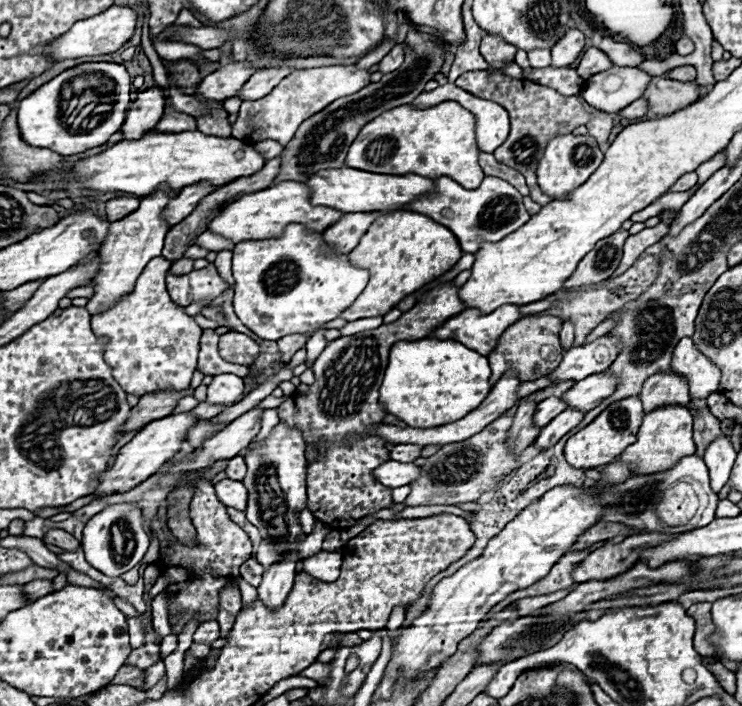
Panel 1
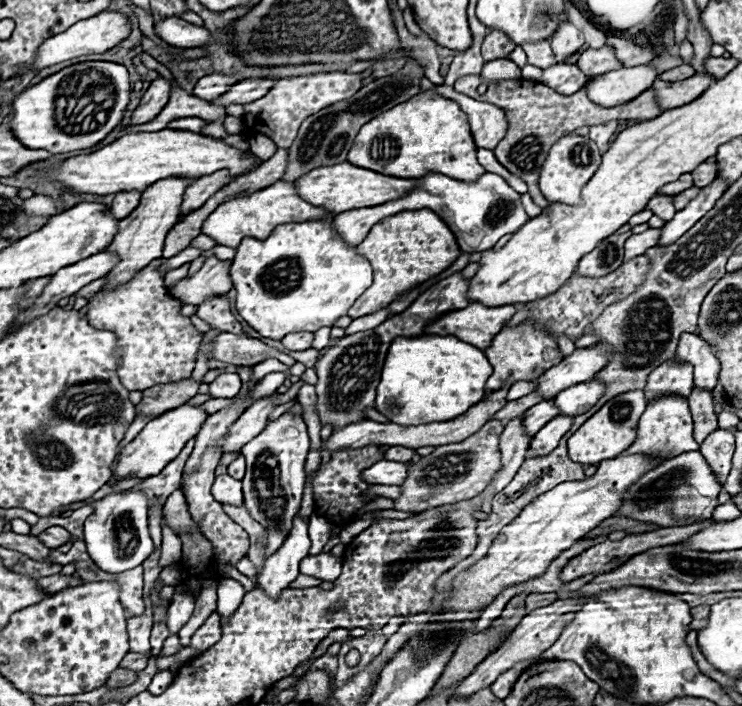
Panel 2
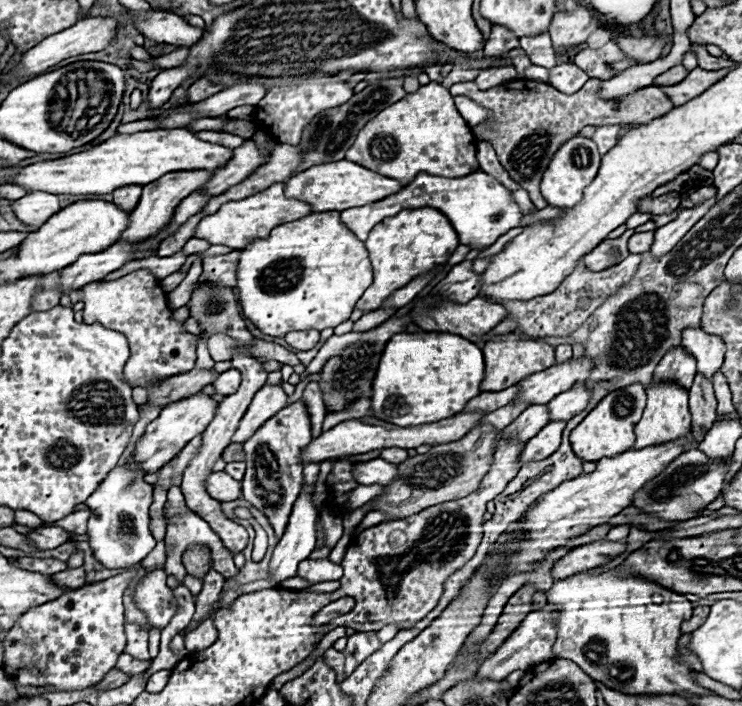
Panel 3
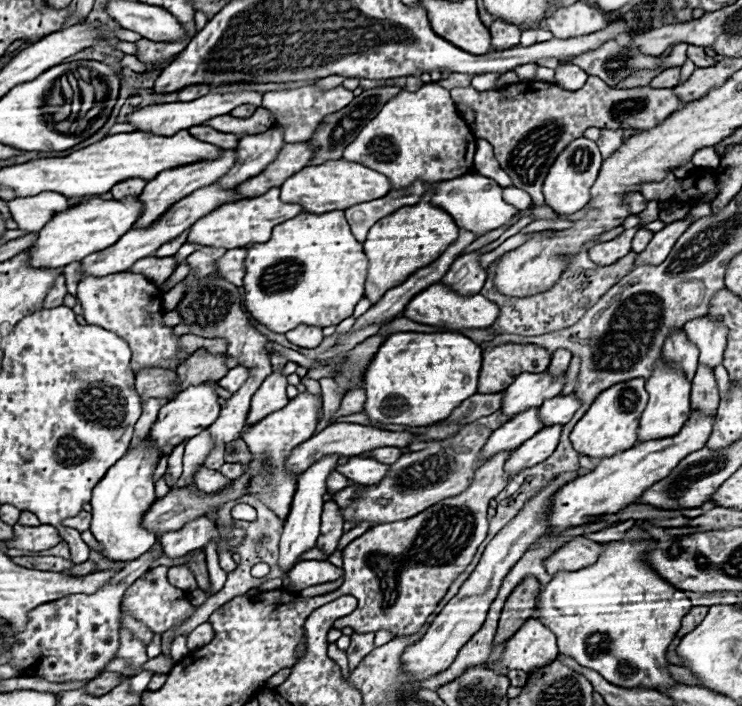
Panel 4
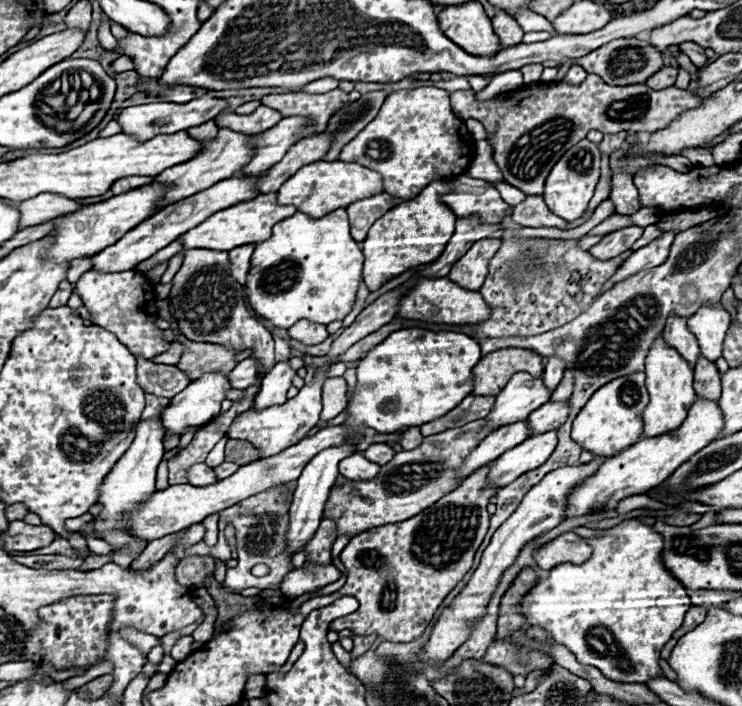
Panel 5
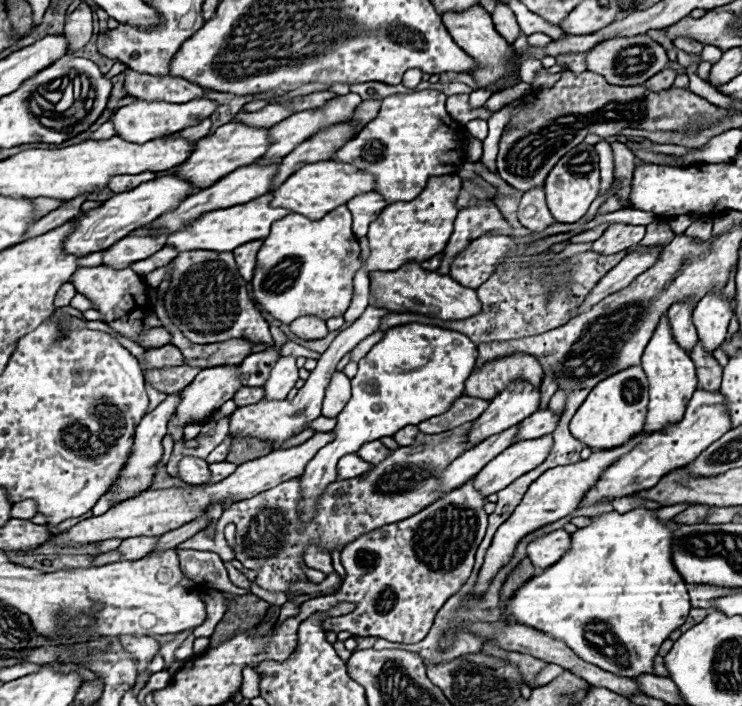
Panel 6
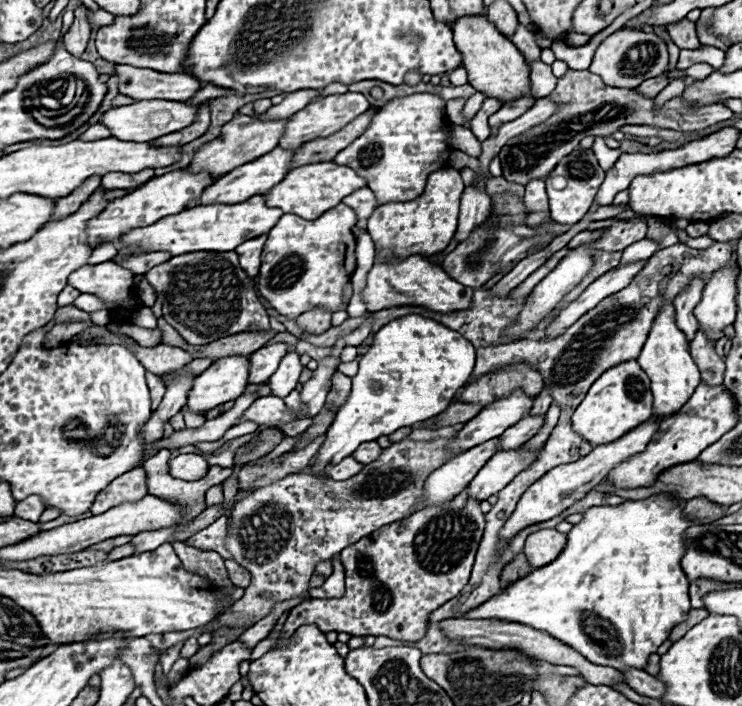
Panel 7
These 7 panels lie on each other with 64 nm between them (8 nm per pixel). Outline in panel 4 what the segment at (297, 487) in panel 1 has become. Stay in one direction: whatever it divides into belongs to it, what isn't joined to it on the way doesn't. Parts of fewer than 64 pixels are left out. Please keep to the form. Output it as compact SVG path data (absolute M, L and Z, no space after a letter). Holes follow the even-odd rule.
M300 392L284 408L270 412L262 420L246 426L240 432L240 438L248 444L254 458L248 464L250 472L254 474L254 478L250 480L250 496L258 496L280 518L286 518L290 512L290 504L292 504L292 496L296 492L296 480L298 480L296 476L288 476L282 470L282 460L286 460L292 448L296 448L298 444L302 444L302 440L308 440L314 434L320 408L322 408L320 396L314 396L310 392Z

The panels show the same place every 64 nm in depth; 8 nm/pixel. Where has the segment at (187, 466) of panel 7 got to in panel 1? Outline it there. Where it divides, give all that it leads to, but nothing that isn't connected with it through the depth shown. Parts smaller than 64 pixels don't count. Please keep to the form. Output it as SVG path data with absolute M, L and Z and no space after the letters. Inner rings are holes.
M224 478L224 480L214 484L214 490L216 490L216 496L222 504L234 506L238 510L246 510L246 498L248 496L246 496L246 488L244 488L242 482Z

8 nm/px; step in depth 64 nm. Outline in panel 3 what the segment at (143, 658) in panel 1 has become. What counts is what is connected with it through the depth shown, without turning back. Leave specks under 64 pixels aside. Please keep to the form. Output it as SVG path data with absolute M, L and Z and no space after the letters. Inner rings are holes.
M120 656L118 658L118 662L116 662L116 670L122 670L122 672L126 672L128 676L136 676L136 674L142 674L146 670L146 668L149 668L151 666L150 660L134 660L134 658L130 658L130 656ZM124 662L128 662L128 664L124 664Z

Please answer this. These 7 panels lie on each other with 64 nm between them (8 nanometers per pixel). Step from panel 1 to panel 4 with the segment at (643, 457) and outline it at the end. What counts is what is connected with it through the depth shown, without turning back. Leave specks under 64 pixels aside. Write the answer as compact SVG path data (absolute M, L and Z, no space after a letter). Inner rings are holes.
M662 356L654 362L652 374L646 380L646 390L650 394L648 406L642 412L638 426L638 442L640 440L658 440L658 436L674 436L682 424L690 418L690 380L680 368L670 366Z

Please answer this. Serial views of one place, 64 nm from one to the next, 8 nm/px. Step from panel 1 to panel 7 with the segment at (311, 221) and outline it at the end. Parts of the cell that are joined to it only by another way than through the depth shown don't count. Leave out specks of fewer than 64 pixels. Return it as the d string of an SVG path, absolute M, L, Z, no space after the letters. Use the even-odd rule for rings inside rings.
M252 196L238 204L204 204L188 208L176 216L166 216L146 228L132 228L120 236L120 244L140 248L142 252L170 252L170 256L188 252L230 252L238 244L270 232L282 214L280 208L268 208L264 196Z

